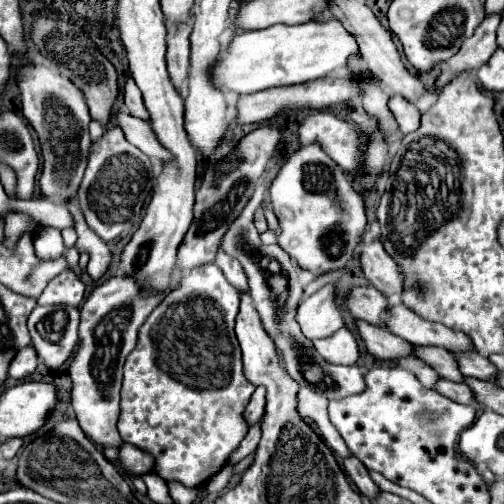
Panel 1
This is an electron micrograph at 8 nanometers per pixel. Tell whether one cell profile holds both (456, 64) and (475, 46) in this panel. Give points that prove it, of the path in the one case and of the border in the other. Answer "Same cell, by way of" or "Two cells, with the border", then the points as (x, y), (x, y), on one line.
Same cell, by way of (466, 57)

